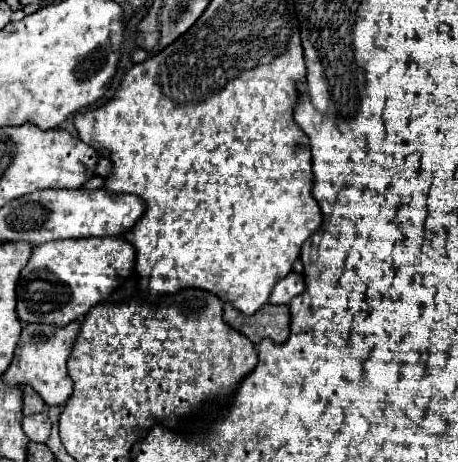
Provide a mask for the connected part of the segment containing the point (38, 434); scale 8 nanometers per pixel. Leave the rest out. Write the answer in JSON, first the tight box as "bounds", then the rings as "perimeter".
{"bounds":[23,413,51,443],"perimeter":[[[39,413],[39,415],[31,415],[23,419],[23,431],[31,441],[37,443],[45,443],[49,433],[51,433],[51,421],[47,413]]]}

